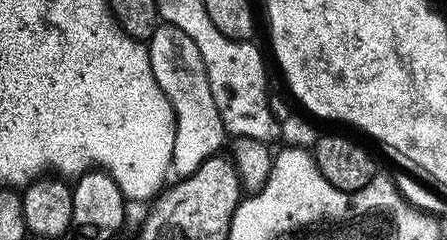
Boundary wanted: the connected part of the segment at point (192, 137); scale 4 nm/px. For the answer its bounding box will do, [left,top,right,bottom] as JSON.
[147,23,226,178]

